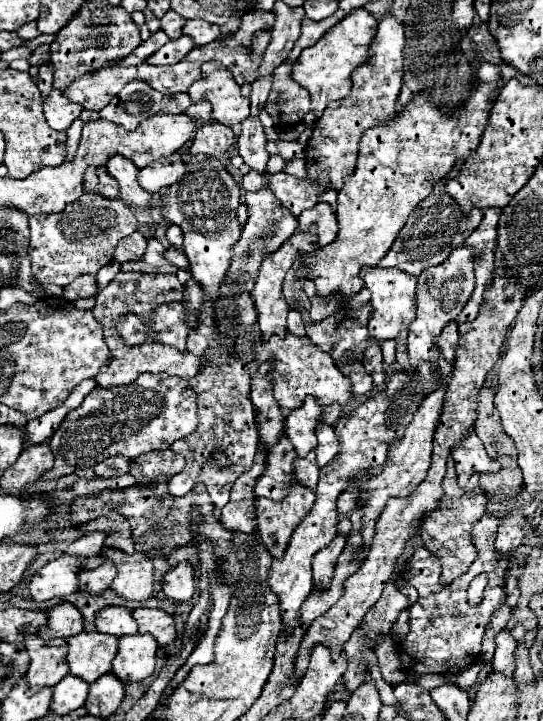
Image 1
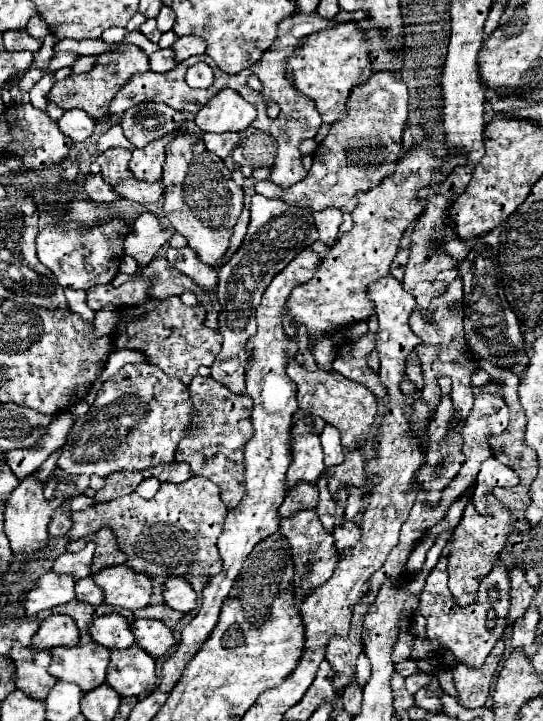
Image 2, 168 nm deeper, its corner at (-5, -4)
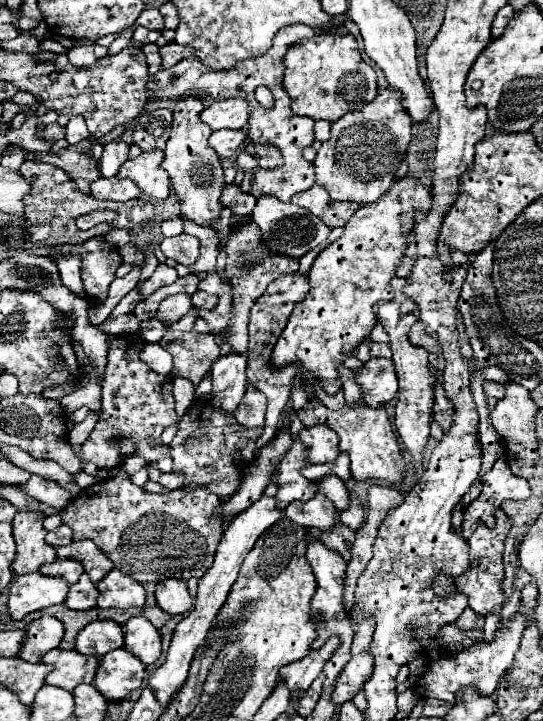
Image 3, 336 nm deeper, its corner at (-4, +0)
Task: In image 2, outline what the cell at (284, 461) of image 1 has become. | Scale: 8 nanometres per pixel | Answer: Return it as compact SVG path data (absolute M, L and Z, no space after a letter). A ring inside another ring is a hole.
M297 484L285 496L285 502L281 504L279 514L281 514L281 518L287 518L287 516L293 516L299 510L307 510L307 508L315 510L317 502L319 502L319 490L315 486L311 486L311 484Z

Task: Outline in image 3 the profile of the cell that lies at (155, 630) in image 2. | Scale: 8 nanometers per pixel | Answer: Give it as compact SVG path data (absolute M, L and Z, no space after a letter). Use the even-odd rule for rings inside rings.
M130 618L124 626L124 648L134 652L146 666L154 664L162 652L162 638L146 618Z

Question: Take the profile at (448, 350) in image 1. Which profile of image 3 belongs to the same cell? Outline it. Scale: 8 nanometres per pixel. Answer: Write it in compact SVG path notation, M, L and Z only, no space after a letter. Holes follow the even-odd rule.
M484 380L484 392L486 392L486 396L494 396L494 398L502 398L504 396L504 384L498 384L498 382L490 382L490 380Z

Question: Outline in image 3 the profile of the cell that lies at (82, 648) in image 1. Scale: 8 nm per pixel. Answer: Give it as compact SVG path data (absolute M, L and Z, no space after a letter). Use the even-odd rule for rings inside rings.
M54 648L42 656L42 662L54 666L54 670L46 676L46 682L72 692L78 684L94 682L100 658L84 656L78 650Z

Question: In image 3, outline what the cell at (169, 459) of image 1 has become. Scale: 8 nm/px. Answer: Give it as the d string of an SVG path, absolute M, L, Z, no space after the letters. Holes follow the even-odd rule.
M148 468L148 472L150 472L150 480L154 480L154 482L158 482L158 484L170 488L170 490L172 488L180 488L186 482L186 476L184 474L176 474L176 472L164 474L158 468Z

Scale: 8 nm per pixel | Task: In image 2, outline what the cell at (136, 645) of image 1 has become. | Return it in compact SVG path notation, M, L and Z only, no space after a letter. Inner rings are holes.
M129 646L127 650L111 650L107 684L119 696L147 694L155 686L155 660L135 646Z

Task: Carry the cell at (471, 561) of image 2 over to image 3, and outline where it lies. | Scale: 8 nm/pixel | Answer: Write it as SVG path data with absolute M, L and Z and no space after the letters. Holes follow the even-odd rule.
M498 510L498 522L494 528L488 528L486 524L478 524L478 528L474 530L474 534L468 538L468 546L470 546L470 554L476 554L480 564L478 566L470 566L466 572L462 572L460 576L454 578L454 584L458 588L458 592L464 592L468 596L468 606L476 612L476 614L492 614L496 610L500 610L504 598L502 598L502 590L500 590L500 582L504 578L504 568L502 568L502 550L504 550L504 538L508 534L512 526L512 520L506 512Z

